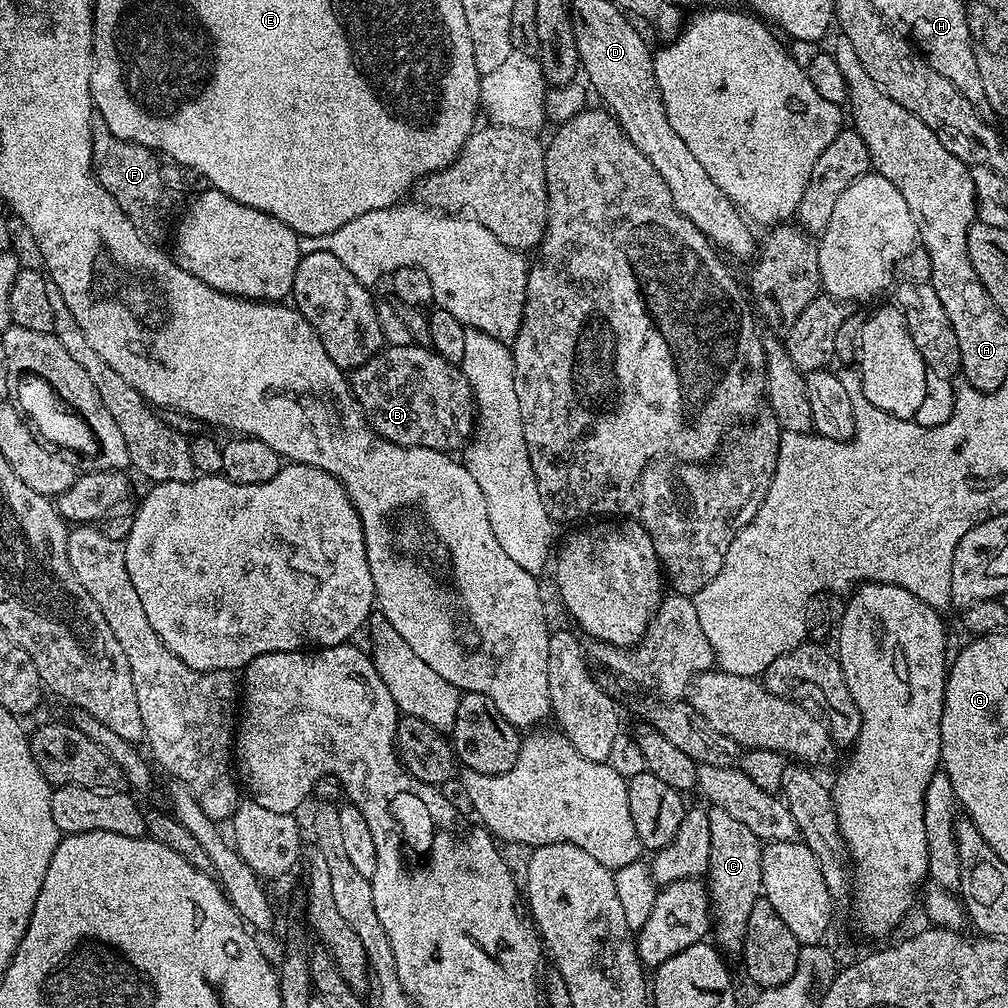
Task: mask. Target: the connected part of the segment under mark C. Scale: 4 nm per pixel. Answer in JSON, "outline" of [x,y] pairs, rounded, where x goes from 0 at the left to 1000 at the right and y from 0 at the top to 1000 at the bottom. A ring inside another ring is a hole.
{"outline":[[[703,801],[701,805],[704,815],[704,849],[700,880],[702,892],[706,895],[706,916],[711,933],[709,936],[719,945],[734,946],[738,943],[740,915],[744,915],[744,903],[748,903],[751,893],[756,889],[756,835],[743,820],[732,815],[727,809],[710,801]]]}

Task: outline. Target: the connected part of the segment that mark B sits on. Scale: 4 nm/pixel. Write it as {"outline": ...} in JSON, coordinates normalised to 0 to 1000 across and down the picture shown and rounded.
{"outline":[[[408,340],[403,343],[386,341],[377,350],[359,363],[348,366],[349,390],[359,403],[365,422],[381,437],[391,438],[400,444],[426,444],[445,450],[459,445],[465,439],[472,419],[472,397],[468,393],[466,379],[455,361],[442,359],[428,344]]]}

